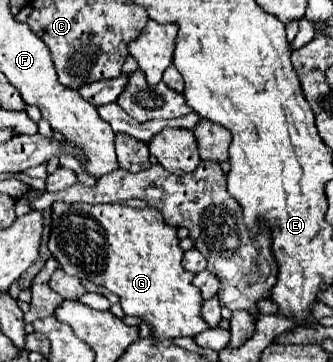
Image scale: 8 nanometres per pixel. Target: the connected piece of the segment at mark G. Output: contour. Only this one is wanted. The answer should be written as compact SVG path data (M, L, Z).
M128 199L108 205L70 205L56 201L52 205L52 227L48 237L48 249L58 261L60 269L74 277L86 277L94 285L102 279L102 285L120 297L126 315L136 315L154 327L154 339L176 339L176 337L196 337L196 333L208 329L200 321L200 291L192 283L194 275L182 267L184 251L180 249L180 239L176 227L168 225L160 211L148 207L142 199Z

